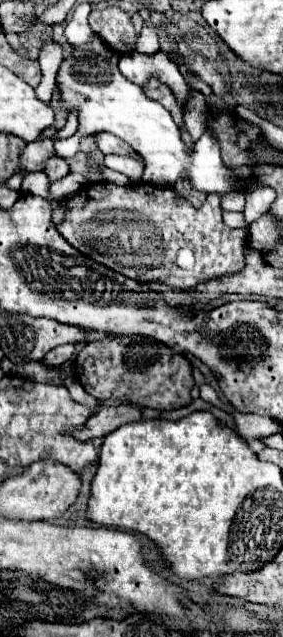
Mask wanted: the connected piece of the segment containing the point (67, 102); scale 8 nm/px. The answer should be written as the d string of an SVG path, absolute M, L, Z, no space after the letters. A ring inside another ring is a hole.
M99 35L85 47L75 47L71 55L67 55L57 71L57 89L61 95L61 103L65 111L77 111L79 127L76 133L67 139L54 141L56 155L66 158L67 155L77 153L77 143L82 136L97 135L101 131L113 133L125 143L133 147L137 155L145 161L145 183L157 183L157 187L173 187L179 175L187 173L193 187L205 193L231 193L237 189L235 183L241 183L231 175L231 169L225 167L221 159L219 143L213 139L211 131L205 131L203 137L195 143L195 147L185 149L181 139L179 127L173 123L169 111L153 101L147 99L143 89L131 83L127 77L121 75L117 51L109 51Z

